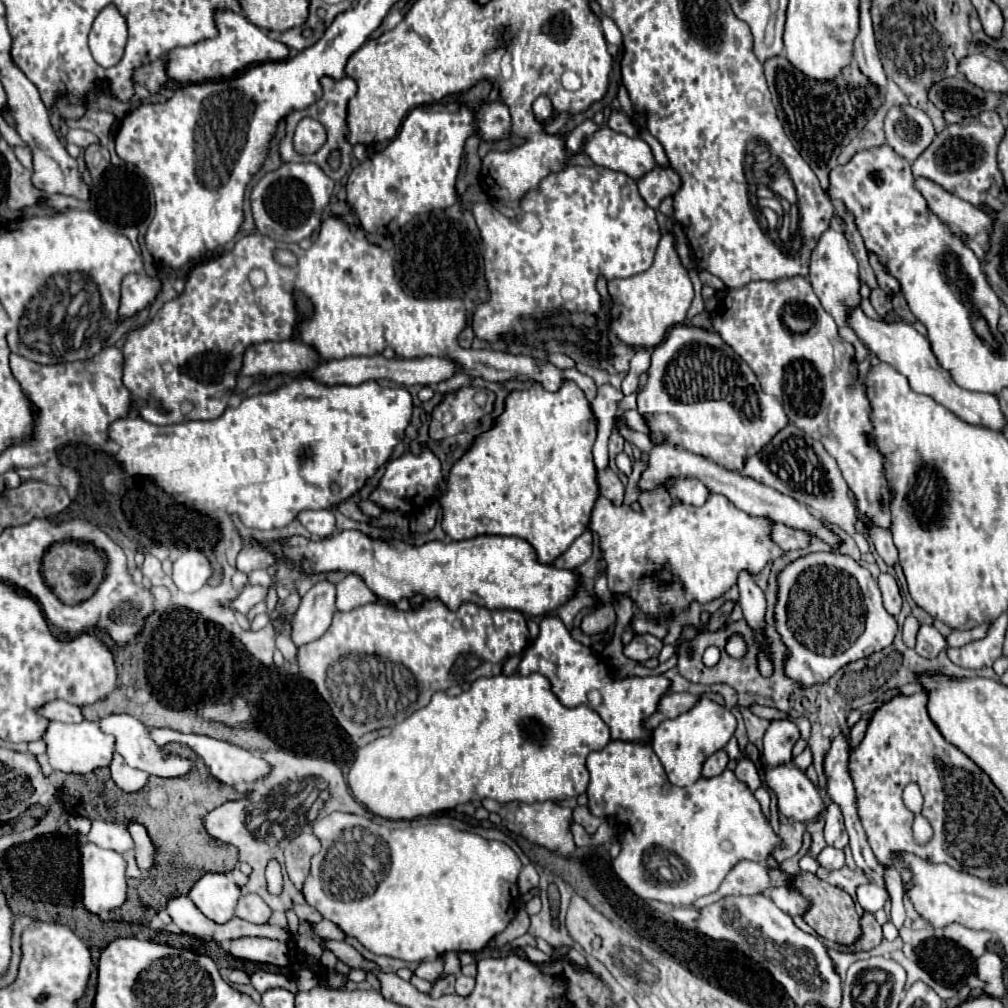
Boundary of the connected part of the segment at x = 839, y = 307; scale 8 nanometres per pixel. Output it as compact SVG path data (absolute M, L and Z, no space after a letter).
M826 230L822 236L820 236L820 242L818 246L812 250L812 260L810 260L810 276L808 276L816 296L820 298L822 306L826 312L830 312L840 328L840 336L844 340L848 340L850 344L854 344L856 348L856 360L862 362L868 354L868 350L864 348L864 344L856 338L856 334L848 328L846 324L846 316L848 316L848 310L856 304L860 304L860 276L858 276L858 262L850 250L850 244L846 240L846 236L842 232L836 232L836 230Z

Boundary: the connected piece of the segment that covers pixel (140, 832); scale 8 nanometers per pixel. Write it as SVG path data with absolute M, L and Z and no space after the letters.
M130 822L130 824L126 824L126 828L136 842L136 862L138 862L142 872L148 872L154 864L154 860L152 860L154 858L154 846L150 842L150 836L146 834L146 828L138 822Z

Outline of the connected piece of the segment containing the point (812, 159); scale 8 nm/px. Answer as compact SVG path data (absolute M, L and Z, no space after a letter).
M774 56L764 62L764 74L786 136L814 170L820 186L826 190L828 172L838 164L842 146L848 144L866 126L872 114L878 112L884 92L878 90L878 86L874 86L854 62L844 66L832 80L812 80L790 66L784 56Z

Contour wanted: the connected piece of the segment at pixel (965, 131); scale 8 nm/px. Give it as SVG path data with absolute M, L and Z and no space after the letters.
M982 112L976 118L964 118L958 124L948 124L946 130L936 134L934 142L912 164L912 174L928 178L942 186L946 192L980 206L988 196L1000 198L1004 194L1004 178L996 164L998 144L1004 138L1004 126L998 112Z

